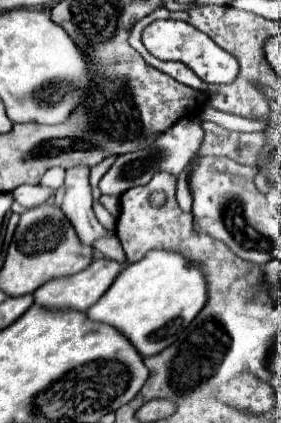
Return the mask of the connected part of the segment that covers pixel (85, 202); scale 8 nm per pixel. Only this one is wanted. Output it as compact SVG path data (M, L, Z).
M76 166L66 170L66 180L64 180L66 196L62 202L62 210L76 228L80 242L92 246L94 240L106 236L106 228L94 216L88 176L90 176L88 166Z

